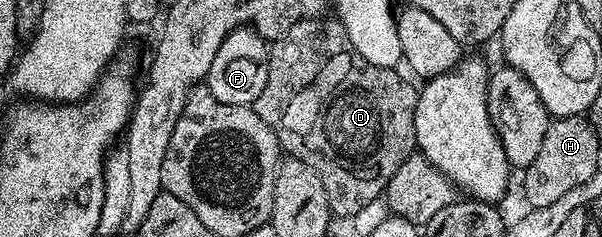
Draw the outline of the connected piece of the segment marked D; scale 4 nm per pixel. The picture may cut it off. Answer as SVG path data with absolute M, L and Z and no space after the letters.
M302 18L299 22L295 22L295 26L291 26L291 30L287 30L283 39L276 41L269 49L267 86L263 86L263 94L259 94L259 98L252 104L252 108L259 114L259 118L263 118L263 122L267 122L267 126L271 126L282 149L292 159L307 162L307 166L311 166L311 170L315 170L315 174L319 174L319 182L323 182L323 190L327 190L329 210L334 217L351 218L355 214L359 214L359 210L363 210L363 206L367 206L367 202L382 199L385 195L385 187L391 182L391 178L395 178L395 170L399 170L399 166L403 166L403 162L407 162L407 158L414 155L417 146L415 106L419 88L412 79L404 80L399 73L397 68L384 68L367 62L367 58L363 58L363 54L359 54L359 50L355 50L351 38L347 38L347 30L336 18L330 18L330 20Z

